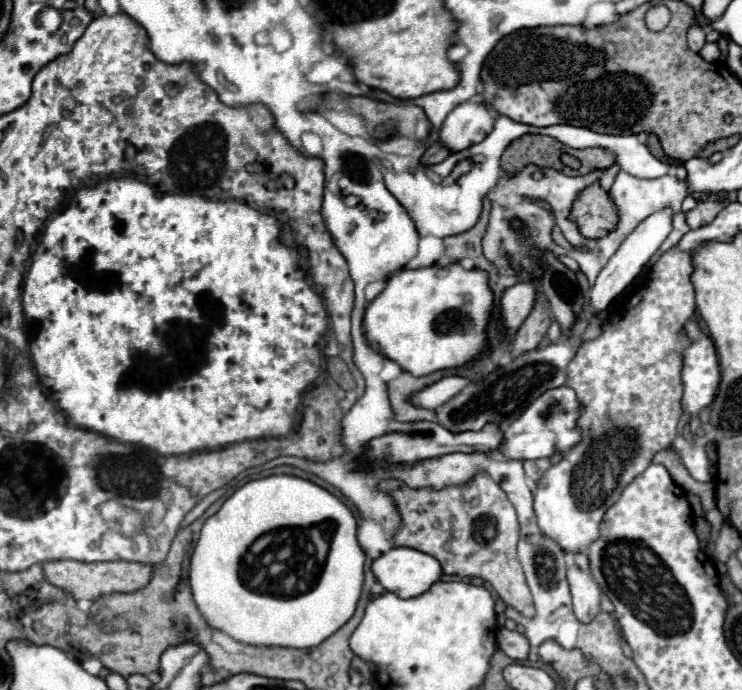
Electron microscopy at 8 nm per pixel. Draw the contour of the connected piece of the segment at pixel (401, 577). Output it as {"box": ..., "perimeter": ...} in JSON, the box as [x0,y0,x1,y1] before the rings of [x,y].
{"box":[372,547,442,599],"perimeter":[[[392,547],[372,563],[376,579],[386,591],[410,599],[426,593],[442,577],[440,563],[410,547]]]}

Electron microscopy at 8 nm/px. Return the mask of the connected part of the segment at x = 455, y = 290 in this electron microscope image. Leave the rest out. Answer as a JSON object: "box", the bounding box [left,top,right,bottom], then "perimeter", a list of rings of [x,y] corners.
{"box":[364,263,494,377],"perimeter":[[[450,263],[450,265],[446,265],[446,267],[430,265],[430,267],[422,267],[422,269],[400,269],[400,271],[396,271],[394,275],[388,277],[386,289],[368,305],[366,315],[364,315],[364,329],[366,329],[368,341],[380,345],[382,355],[386,355],[388,359],[396,361],[404,371],[408,371],[408,373],[412,373],[412,375],[416,375],[416,377],[424,377],[424,375],[430,375],[430,373],[434,373],[434,371],[458,369],[458,367],[462,367],[462,365],[466,365],[466,363],[478,359],[480,355],[490,353],[486,329],[488,329],[488,323],[490,323],[492,307],[494,307],[494,293],[492,293],[492,289],[490,289],[490,285],[488,285],[488,273],[482,271],[482,269],[464,269],[460,263]]]}

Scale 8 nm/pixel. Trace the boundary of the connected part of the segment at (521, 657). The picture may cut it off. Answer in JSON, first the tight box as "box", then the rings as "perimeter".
{"box":[498,627,530,661],"perimeter":[[[502,627],[498,631],[498,649],[516,661],[526,661],[530,653],[530,643],[522,633]]]}

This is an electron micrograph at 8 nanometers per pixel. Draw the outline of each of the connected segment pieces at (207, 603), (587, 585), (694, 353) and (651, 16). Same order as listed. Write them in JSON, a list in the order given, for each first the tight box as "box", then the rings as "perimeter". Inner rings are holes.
[{"box":[190,475,364,649],"perimeter":[[[270,475],[270,477],[264,477],[264,479],[256,479],[256,481],[248,481],[246,485],[242,485],[240,489],[236,489],[226,501],[224,505],[220,507],[220,511],[216,515],[212,515],[210,519],[206,519],[206,523],[202,525],[202,531],[200,531],[200,539],[194,547],[194,553],[192,553],[192,559],[190,559],[190,587],[192,587],[192,595],[194,595],[194,601],[202,613],[202,617],[212,625],[212,627],[218,627],[218,631],[230,635],[232,639],[236,641],[242,641],[242,643],[248,643],[248,645],[256,645],[256,647],[292,647],[292,649],[308,649],[308,647],[316,647],[320,645],[324,639],[328,639],[334,631],[338,631],[352,615],[354,615],[354,609],[358,605],[358,599],[360,599],[360,591],[362,591],[362,583],[364,583],[364,551],[360,549],[358,541],[356,541],[356,519],[352,513],[344,513],[344,505],[338,497],[332,497],[328,491],[320,489],[316,483],[312,481],[306,481],[306,479],[300,479],[300,477],[292,477],[292,475]],[[322,521],[328,521],[334,525],[334,533],[330,537],[330,547],[328,547],[328,557],[322,565],[322,571],[320,573],[304,573],[302,575],[302,581],[306,583],[300,583],[298,587],[298,581],[294,585],[278,585],[274,581],[274,577],[270,577],[268,573],[262,573],[262,571],[254,571],[254,573],[246,573],[244,567],[240,565],[242,563],[242,557],[244,553],[250,549],[250,545],[262,537],[264,533],[272,531],[272,529],[280,529],[280,527],[312,527],[312,525],[318,525]]]},{"box":[568,565,600,623],"perimeter":[[[576,565],[568,567],[568,583],[578,621],[590,623],[600,613],[600,587],[594,583],[590,573],[578,569]]]},{"box":[682,321,720,413],"perimeter":[[[688,321],[684,329],[688,331],[692,345],[684,351],[682,407],[686,413],[700,413],[716,397],[720,383],[720,367],[714,343],[700,329],[700,325],[696,321]]]},{"box":[646,5,670,31],"perimeter":[[[662,5],[658,7],[652,7],[652,11],[648,11],[646,15],[646,25],[652,29],[652,31],[662,31],[670,21],[670,11]]]}]

